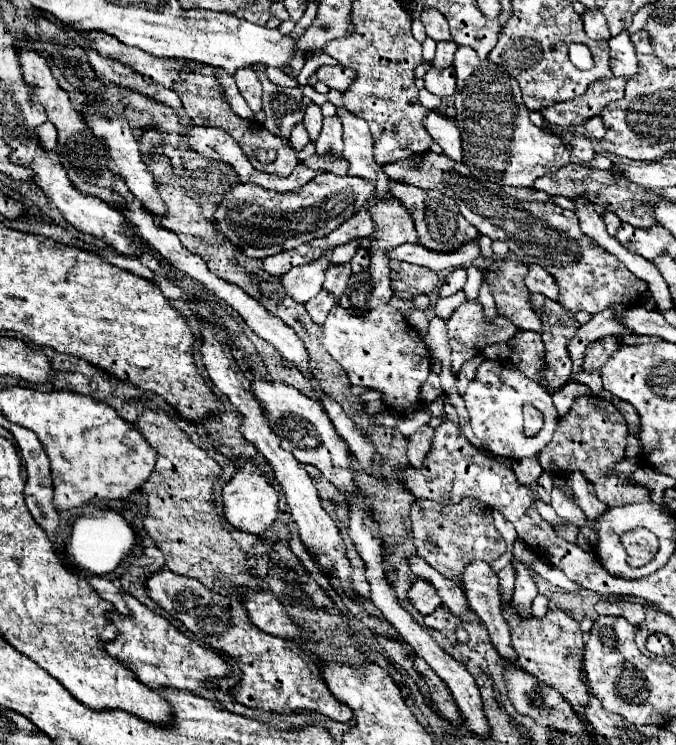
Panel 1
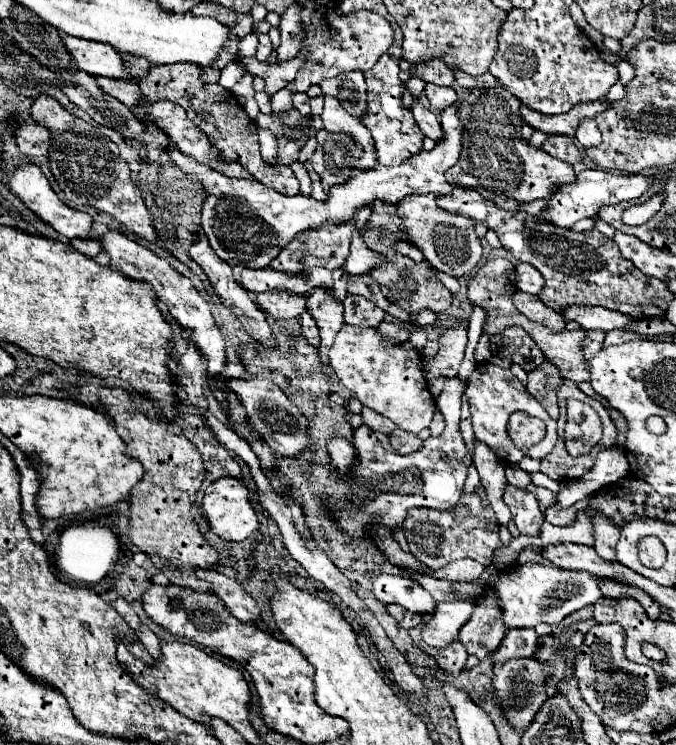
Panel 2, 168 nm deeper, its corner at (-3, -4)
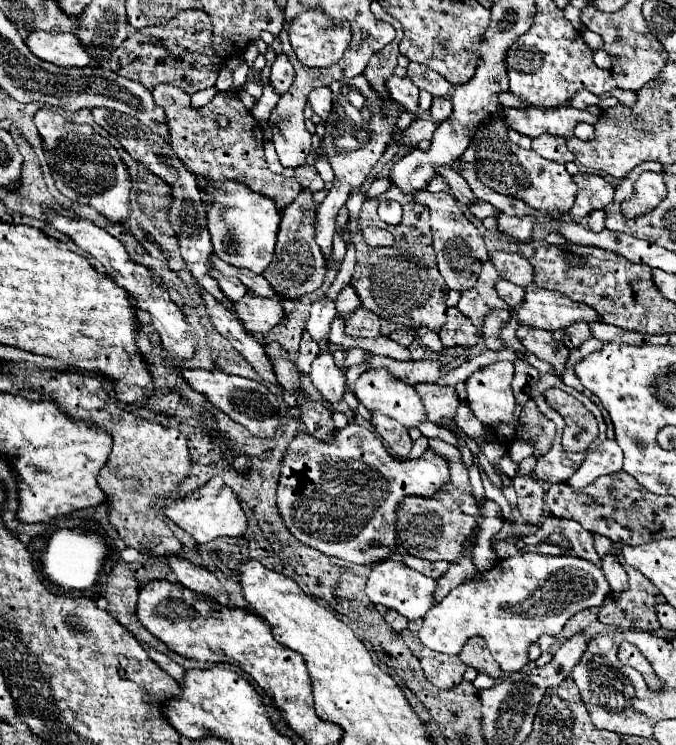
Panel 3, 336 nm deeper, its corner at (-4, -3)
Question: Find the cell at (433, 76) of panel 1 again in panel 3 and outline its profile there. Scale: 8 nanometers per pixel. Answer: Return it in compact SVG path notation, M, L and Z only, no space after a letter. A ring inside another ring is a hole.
M434 99L432 107L430 107L430 113L432 113L436 123L442 123L452 113L452 101L450 99Z

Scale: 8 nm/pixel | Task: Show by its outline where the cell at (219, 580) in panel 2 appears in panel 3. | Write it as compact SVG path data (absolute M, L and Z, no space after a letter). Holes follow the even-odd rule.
M178 555L168 557L168 565L170 565L172 573L176 575L178 583L186 585L188 589L192 589L196 593L210 595L212 599L216 599L224 607L234 607L234 603L228 599L228 593L224 591L218 577L212 571L208 571L206 567L194 565L192 561L188 561L184 557L178 557Z

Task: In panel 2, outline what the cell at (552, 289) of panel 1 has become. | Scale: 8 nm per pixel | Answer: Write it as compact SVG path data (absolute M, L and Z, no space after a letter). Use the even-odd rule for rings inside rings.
M517 264L515 266L515 276L517 276L517 288L521 292L529 292L529 294L539 294L543 288L543 276L537 268L533 268L531 264Z

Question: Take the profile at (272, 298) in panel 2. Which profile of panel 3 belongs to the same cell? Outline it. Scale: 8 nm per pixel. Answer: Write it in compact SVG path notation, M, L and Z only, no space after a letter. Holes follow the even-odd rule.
M246 293L244 299L236 303L236 309L238 319L250 333L268 333L286 317L280 301L258 297L254 293Z

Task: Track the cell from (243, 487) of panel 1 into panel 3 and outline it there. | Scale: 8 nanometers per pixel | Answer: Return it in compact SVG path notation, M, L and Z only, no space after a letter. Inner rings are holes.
M212 477L206 485L202 485L198 491L194 491L190 497L184 497L182 501L168 503L164 507L164 513L178 523L186 533L190 533L198 543L210 543L218 537L234 537L242 535L248 527L246 513L240 507L238 497L234 491L222 481L222 477Z

